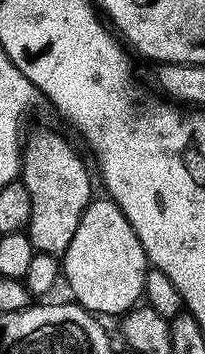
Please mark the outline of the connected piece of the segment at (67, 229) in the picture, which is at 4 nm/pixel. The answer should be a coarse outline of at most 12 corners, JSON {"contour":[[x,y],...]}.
{"contour":[[57,131],[21,152],[34,252],[64,256],[94,198]]}

